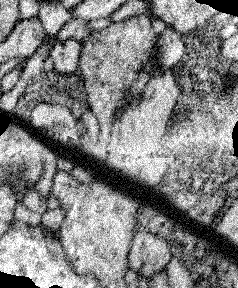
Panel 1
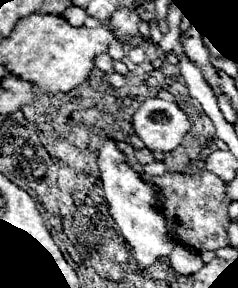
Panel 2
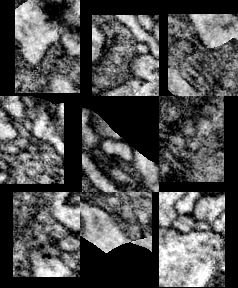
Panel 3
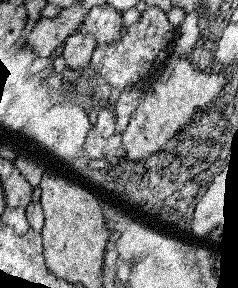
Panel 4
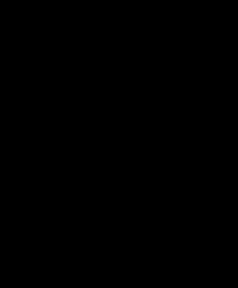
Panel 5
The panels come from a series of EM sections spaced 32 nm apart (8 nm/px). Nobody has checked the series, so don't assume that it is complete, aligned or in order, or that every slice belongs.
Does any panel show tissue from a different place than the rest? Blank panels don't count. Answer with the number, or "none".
none

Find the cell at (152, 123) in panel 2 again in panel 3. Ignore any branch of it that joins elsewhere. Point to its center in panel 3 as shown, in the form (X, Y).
(76, 206)

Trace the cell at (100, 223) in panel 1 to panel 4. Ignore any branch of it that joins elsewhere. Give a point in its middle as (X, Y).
(74, 240)

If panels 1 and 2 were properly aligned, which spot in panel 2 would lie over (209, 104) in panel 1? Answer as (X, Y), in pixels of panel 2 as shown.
(125, 282)

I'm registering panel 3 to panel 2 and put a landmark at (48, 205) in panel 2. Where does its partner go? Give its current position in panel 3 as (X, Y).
(123, 213)

